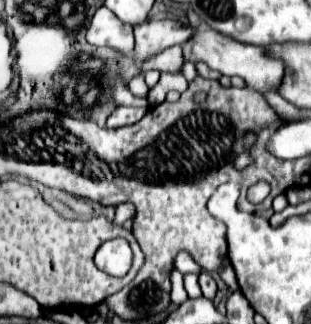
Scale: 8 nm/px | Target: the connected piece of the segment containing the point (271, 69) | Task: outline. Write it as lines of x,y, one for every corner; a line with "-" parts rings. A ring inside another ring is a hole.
212,28
198,30
194,34
194,38
184,44
184,58
192,60
192,62
206,62
212,70
216,70
224,76
240,76
246,82
246,88
252,92
258,92
260,96
278,92
284,72
286,72
284,60
268,56
268,52
264,48
230,40

